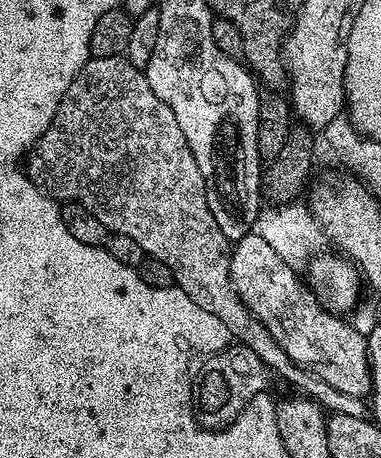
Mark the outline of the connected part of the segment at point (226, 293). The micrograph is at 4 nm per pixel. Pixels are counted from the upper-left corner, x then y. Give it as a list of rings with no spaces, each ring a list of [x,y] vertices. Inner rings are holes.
[[[123,56],[88,60],[77,78],[73,78],[65,98],[61,98],[61,106],[53,122],[49,122],[49,130],[41,134],[39,141],[27,153],[25,171],[27,177],[55,201],[82,204],[104,224],[108,233],[116,232],[133,238],[133,242],[137,242],[137,246],[141,246],[143,253],[150,259],[152,256],[160,260],[175,275],[174,283],[181,291],[189,294],[189,298],[193,298],[201,310],[209,310],[213,318],[221,318],[230,335],[240,345],[253,350],[276,377],[281,376],[295,387],[292,389],[318,398],[335,412],[350,416],[364,415],[364,401],[360,397],[346,396],[333,390],[309,369],[293,362],[293,358],[289,358],[289,354],[277,346],[273,334],[269,334],[263,323],[241,302],[231,281],[232,241],[221,234],[221,226],[217,226],[213,210],[209,210],[205,178],[201,178],[197,158],[193,158],[193,150],[189,150],[189,142],[185,134],[181,134],[181,126],[177,126],[173,110],[169,110],[169,106],[165,106],[165,102],[153,94],[153,86],[149,86],[144,69],[133,66]]]

